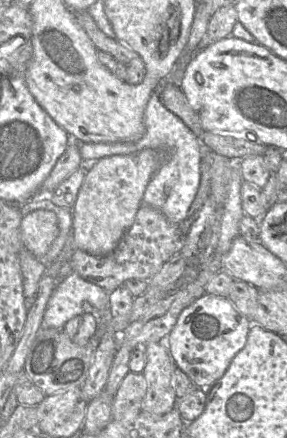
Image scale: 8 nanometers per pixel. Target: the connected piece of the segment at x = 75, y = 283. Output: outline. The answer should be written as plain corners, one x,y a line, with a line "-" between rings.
72,271
55,286
41,328
63,329
70,319
84,313
82,307
84,301
93,306
92,314
97,317
97,322
103,313
110,313
109,293

